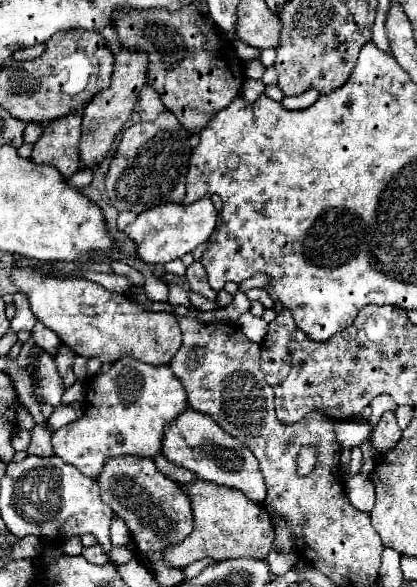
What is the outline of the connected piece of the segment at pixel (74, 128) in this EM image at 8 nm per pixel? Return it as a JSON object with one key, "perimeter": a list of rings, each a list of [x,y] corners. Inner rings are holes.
{"perimeter":[[[70,112],[60,120],[48,122],[44,134],[34,144],[32,160],[38,164],[44,162],[56,166],[64,178],[74,174],[80,168],[80,152],[78,152],[80,126],[82,126],[80,112]]]}

